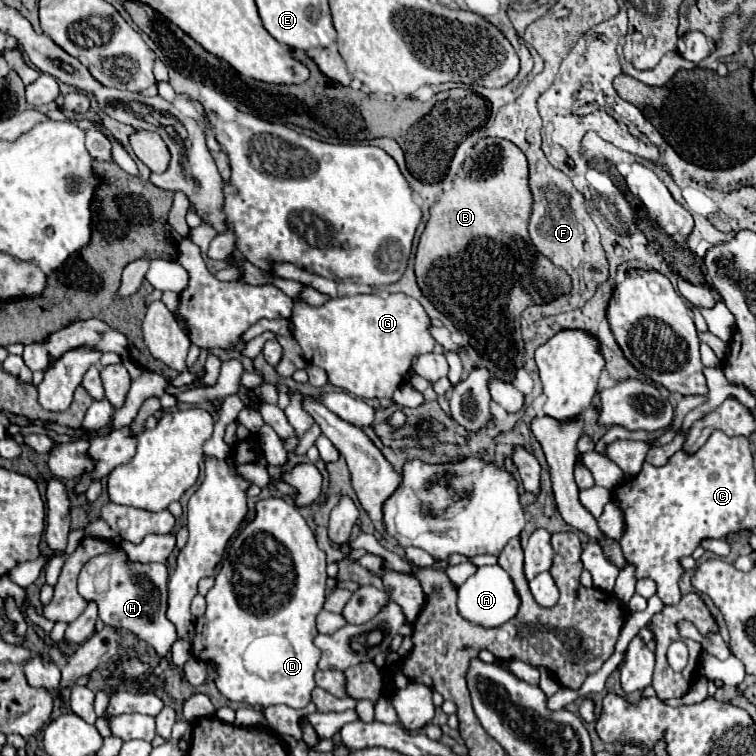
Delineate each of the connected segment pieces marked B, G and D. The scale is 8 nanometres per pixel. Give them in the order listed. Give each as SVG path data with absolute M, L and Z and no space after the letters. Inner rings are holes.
M484 137L474 145L470 171L470 177L460 179L452 191L444 193L430 207L430 217L416 249L414 273L424 297L428 297L430 303L454 323L466 345L476 347L476 351L460 353L464 377L474 365L482 365L490 369L492 375L512 381L514 371L524 363L524 341L518 325L520 313L528 305L548 303L558 295L568 293L570 277L564 269L554 267L546 257L538 255L530 243L528 215L531 213L532 197L528 186L528 162L522 151L506 139Z
M374 293L336 297L336 299L326 301L322 307L310 307L298 301L294 305L292 325L294 325L292 335L302 347L304 359L324 369L330 385L340 387L358 397L390 399L392 393L408 381L408 373L410 373L414 357L422 353L430 353L436 345L434 337L430 335L430 317L426 315L424 307L416 299L404 293L392 293L386 299Z
M268 497L260 499L256 503L256 517L232 539L232 545L228 549L228 557L222 561L222 569L216 575L216 585L208 591L206 595L206 613L196 621L196 643L192 645L192 653L206 661L206 663L216 663L218 667L218 677L216 677L216 687L218 691L228 697L230 701L236 703L246 703L246 705L288 705L292 709L304 709L310 703L310 693L316 687L314 685L314 671L318 669L316 663L320 659L318 647L312 643L312 639L318 635L316 631L316 615L320 613L326 597L326 553L318 547L316 537L304 517L300 515L300 509L292 501L284 501L280 497Z

